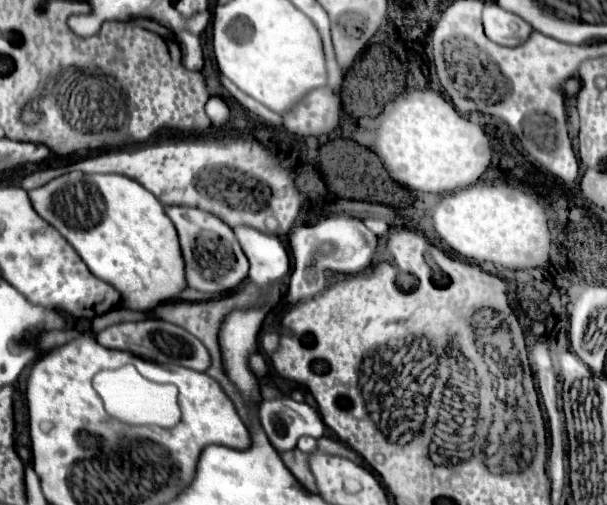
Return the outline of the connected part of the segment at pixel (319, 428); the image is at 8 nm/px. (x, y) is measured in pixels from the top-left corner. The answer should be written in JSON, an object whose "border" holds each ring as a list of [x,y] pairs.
{"border":[[[284,396],[278,400],[264,400],[260,404],[260,424],[270,444],[282,454],[294,450],[300,436],[322,438],[326,426],[320,414],[308,406]]]}

